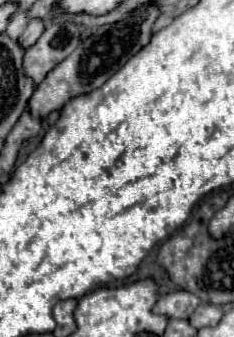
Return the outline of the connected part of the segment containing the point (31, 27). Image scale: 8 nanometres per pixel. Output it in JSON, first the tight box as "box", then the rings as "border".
{"box":[19,19,43,49],"border":[[[31,19],[29,21],[29,25],[27,25],[27,29],[23,31],[23,35],[19,37],[19,45],[23,47],[23,49],[29,49],[31,45],[35,45],[35,41],[41,37],[41,33],[43,33],[43,21],[41,19]]]}

